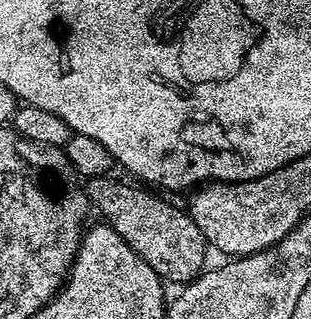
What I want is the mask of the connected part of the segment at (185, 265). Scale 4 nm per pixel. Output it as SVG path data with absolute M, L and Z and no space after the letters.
M100 176L89 180L86 185L87 198L93 208L100 211L100 217L122 237L126 245L130 245L130 249L134 249L134 253L138 253L138 257L142 257L142 261L146 261L146 265L150 265L150 269L154 269L154 273L160 275L161 280L175 285L191 283L205 270L206 244L187 210L183 206L175 207L170 200L163 199L168 197L143 186L110 180Z

